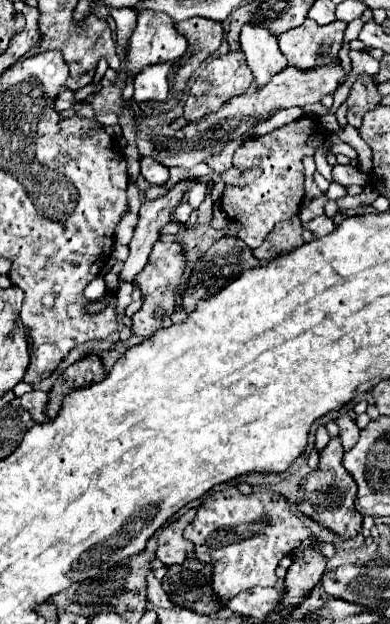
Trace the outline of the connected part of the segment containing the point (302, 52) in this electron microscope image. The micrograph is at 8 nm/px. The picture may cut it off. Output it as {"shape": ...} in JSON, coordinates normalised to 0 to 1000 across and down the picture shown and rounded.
{"shape":[[[782,32],[772,42],[736,48],[715,58],[715,77],[736,90],[741,106],[787,112],[792,106],[823,106],[823,99],[854,99],[879,74],[890,35],[859,32],[838,42],[818,42],[808,32]]]}

